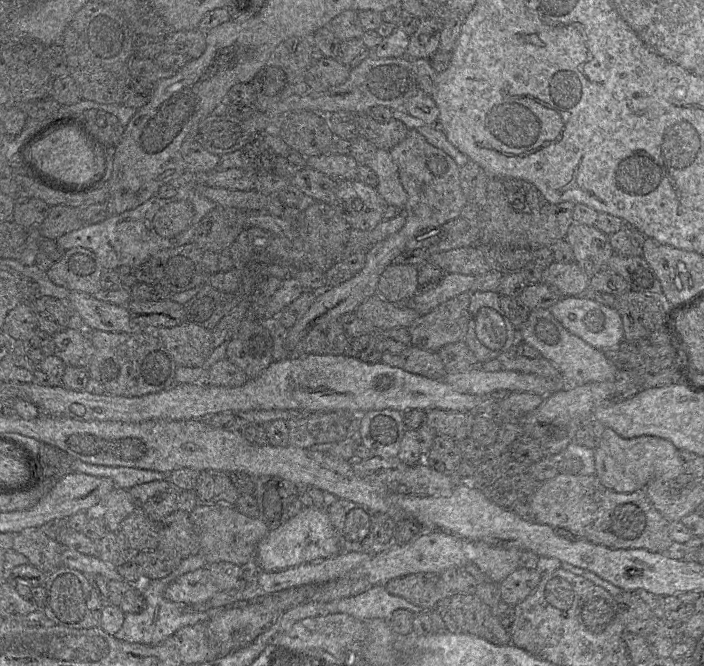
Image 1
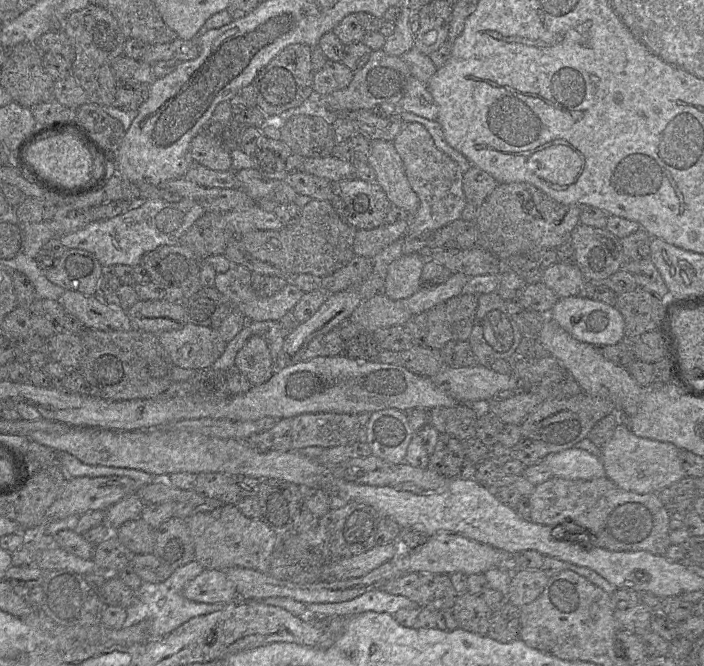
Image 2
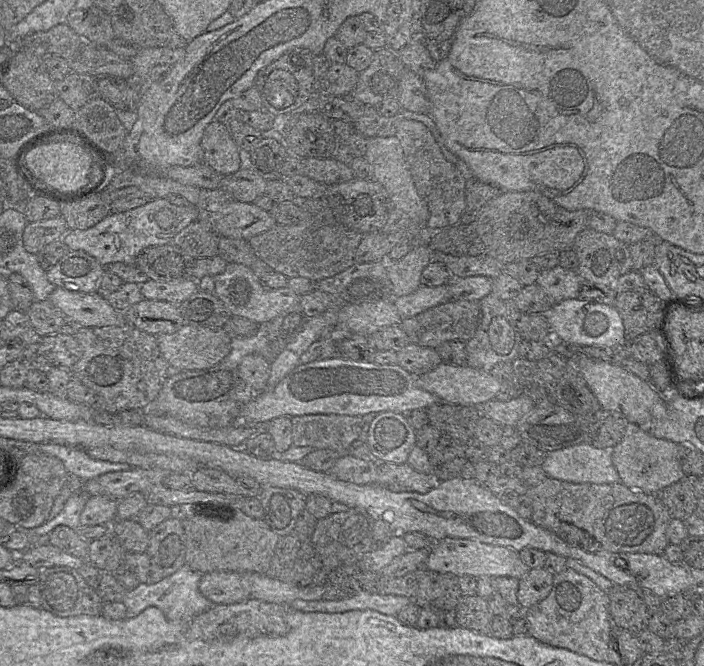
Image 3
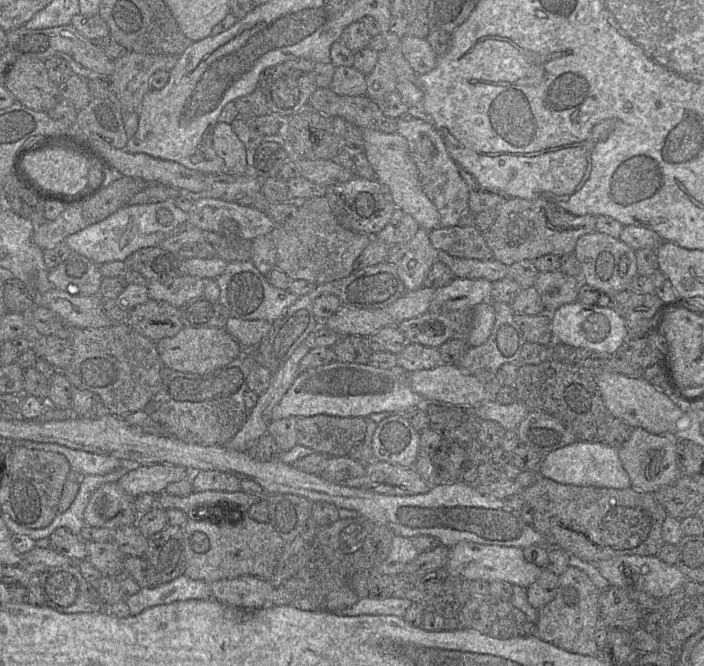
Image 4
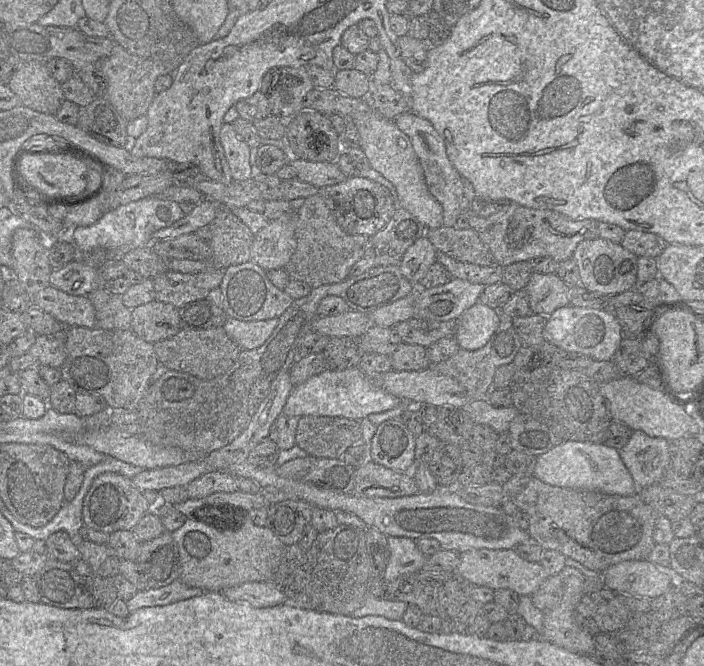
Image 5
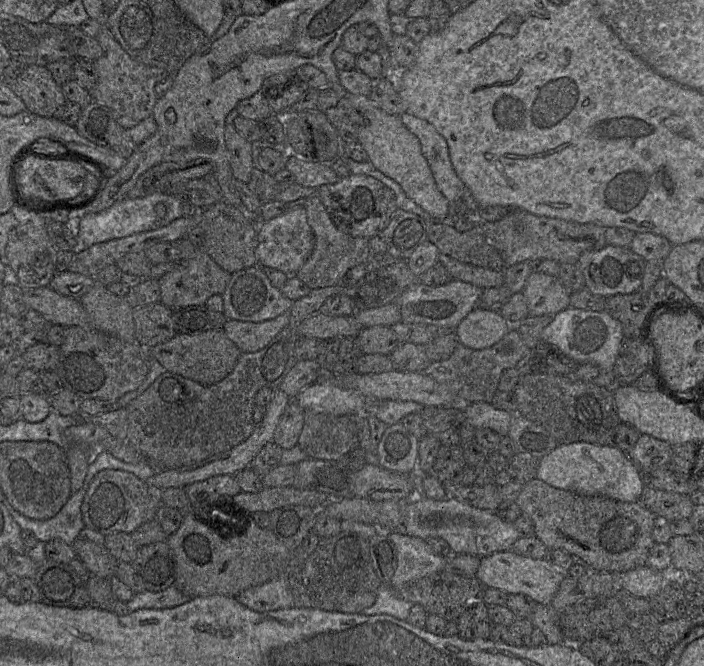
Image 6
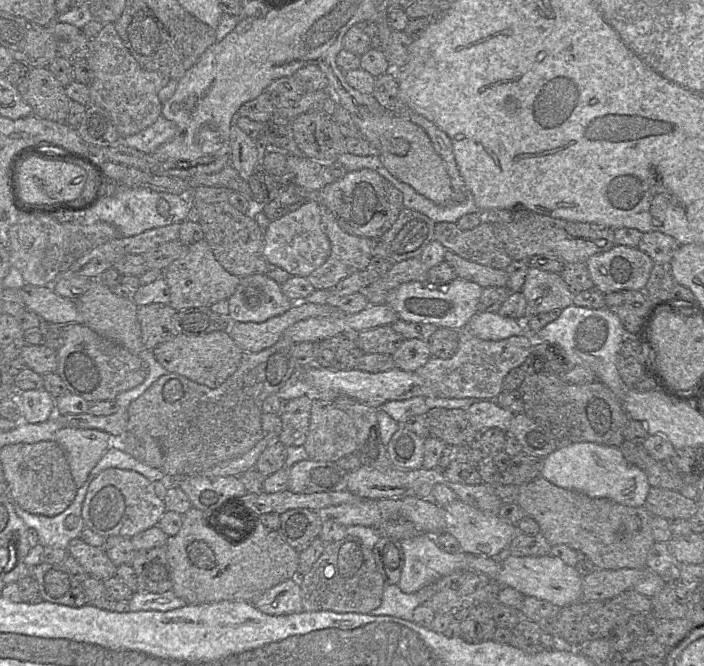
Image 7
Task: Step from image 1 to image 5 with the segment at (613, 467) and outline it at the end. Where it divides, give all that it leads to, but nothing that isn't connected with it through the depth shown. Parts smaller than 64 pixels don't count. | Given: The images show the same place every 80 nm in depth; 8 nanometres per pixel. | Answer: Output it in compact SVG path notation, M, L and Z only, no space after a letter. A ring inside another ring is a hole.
M635 430L619 453L638 488L660 484L670 470L669 441L664 438Z

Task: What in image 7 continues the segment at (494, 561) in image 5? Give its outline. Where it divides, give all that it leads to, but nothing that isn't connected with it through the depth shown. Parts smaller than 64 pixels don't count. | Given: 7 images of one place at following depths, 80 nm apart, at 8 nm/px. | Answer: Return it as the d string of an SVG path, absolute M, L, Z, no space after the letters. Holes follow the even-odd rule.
M504 554L500 557L500 572L497 583L501 587L510 587L525 597L535 597L564 607L581 600L582 576L575 567L565 564L559 558L545 556L513 556Z

